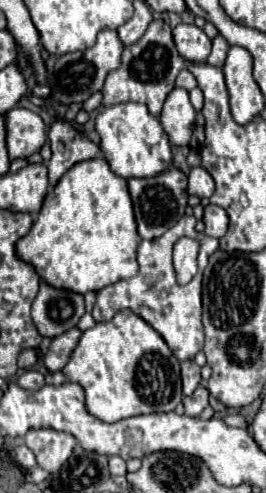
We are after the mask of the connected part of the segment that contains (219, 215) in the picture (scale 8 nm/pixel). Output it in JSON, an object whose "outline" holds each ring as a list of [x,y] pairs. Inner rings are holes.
{"outline":[[[209,204],[209,206],[205,208],[205,218],[203,218],[203,222],[205,222],[205,234],[207,234],[207,236],[221,238],[221,236],[225,236],[225,232],[227,232],[229,216],[227,216],[227,212],[225,212],[223,208],[219,208],[219,206],[215,206],[215,204]]]}

